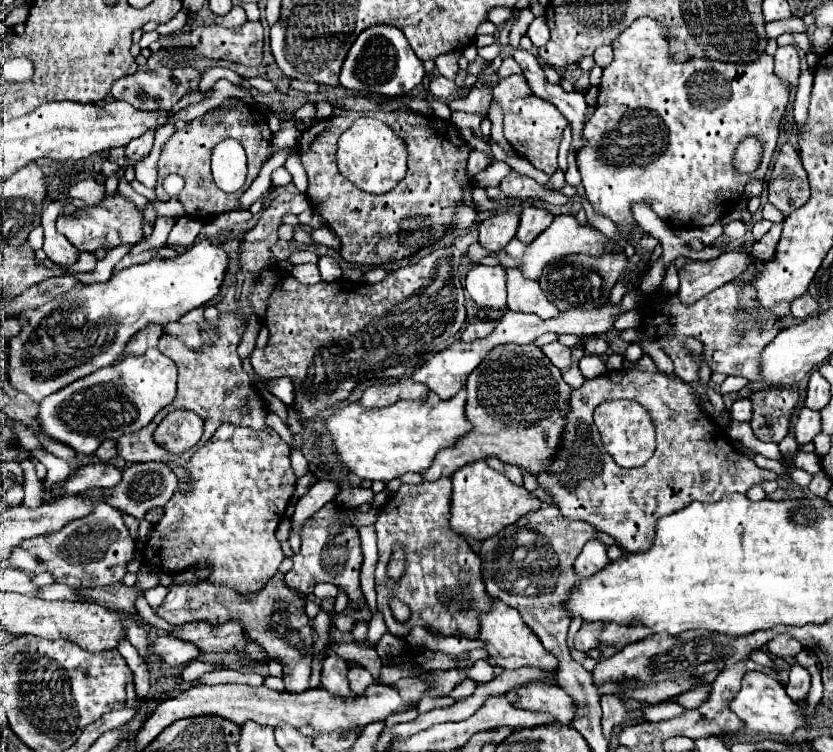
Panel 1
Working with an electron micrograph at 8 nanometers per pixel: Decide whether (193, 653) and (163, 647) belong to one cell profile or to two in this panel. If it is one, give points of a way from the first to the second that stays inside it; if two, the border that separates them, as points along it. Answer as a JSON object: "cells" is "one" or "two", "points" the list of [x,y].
{"cells":"one","points":[[178,652]]}

